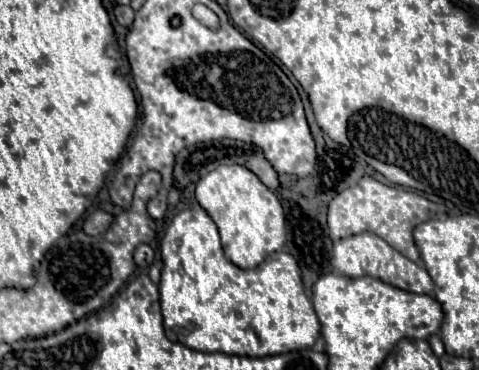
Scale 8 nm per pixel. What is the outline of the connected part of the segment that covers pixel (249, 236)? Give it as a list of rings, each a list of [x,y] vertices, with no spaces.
[[[219,166],[197,182],[195,198],[217,224],[225,256],[239,268],[251,270],[269,254],[283,250],[285,214],[277,196],[245,166]]]

